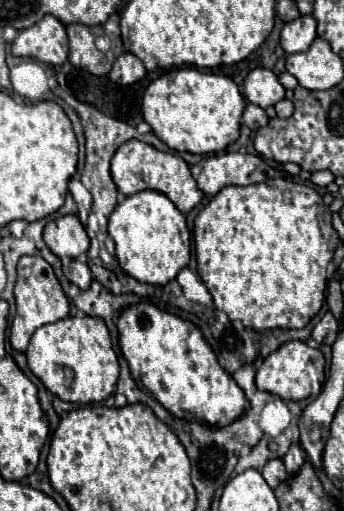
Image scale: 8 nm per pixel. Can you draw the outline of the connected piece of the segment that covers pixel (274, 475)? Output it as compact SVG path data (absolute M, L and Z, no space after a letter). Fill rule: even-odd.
M269 459L265 463L265 467L261 469L261 473L263 473L263 477L271 489L275 489L281 481L287 479L287 471L285 471L285 465L281 459Z

